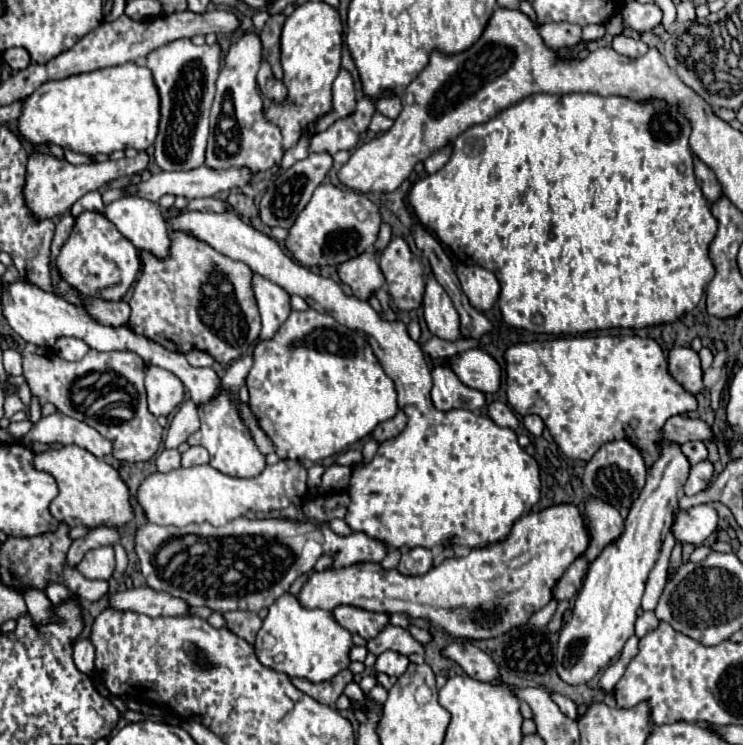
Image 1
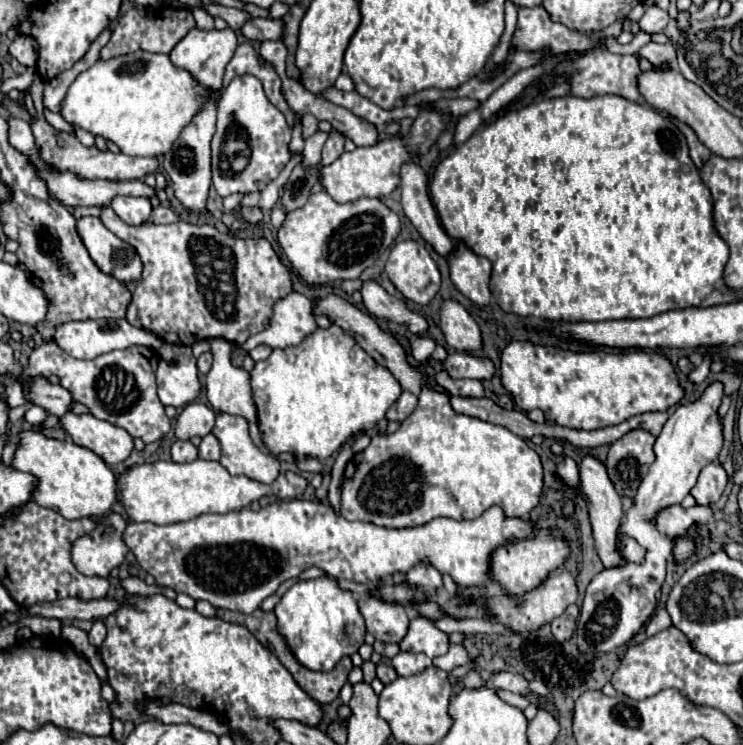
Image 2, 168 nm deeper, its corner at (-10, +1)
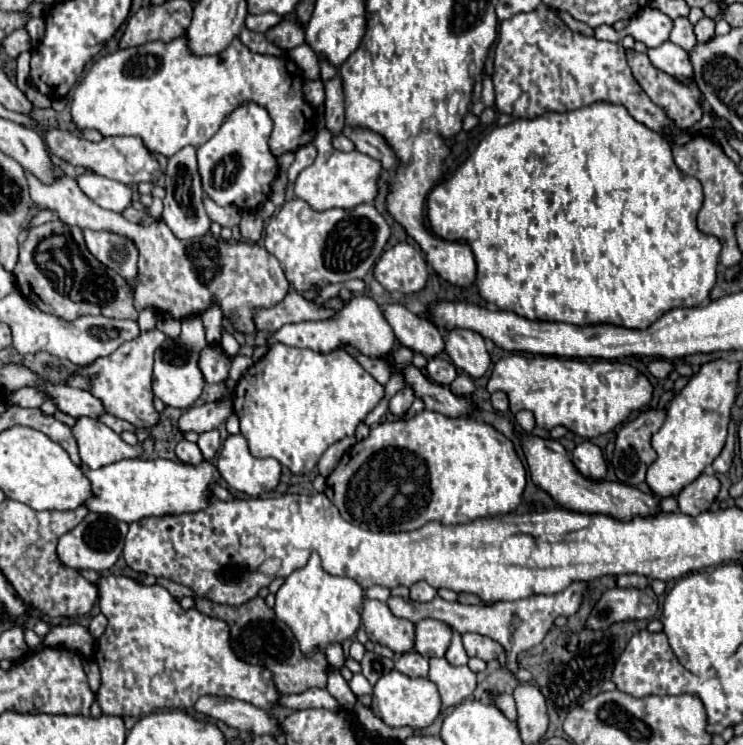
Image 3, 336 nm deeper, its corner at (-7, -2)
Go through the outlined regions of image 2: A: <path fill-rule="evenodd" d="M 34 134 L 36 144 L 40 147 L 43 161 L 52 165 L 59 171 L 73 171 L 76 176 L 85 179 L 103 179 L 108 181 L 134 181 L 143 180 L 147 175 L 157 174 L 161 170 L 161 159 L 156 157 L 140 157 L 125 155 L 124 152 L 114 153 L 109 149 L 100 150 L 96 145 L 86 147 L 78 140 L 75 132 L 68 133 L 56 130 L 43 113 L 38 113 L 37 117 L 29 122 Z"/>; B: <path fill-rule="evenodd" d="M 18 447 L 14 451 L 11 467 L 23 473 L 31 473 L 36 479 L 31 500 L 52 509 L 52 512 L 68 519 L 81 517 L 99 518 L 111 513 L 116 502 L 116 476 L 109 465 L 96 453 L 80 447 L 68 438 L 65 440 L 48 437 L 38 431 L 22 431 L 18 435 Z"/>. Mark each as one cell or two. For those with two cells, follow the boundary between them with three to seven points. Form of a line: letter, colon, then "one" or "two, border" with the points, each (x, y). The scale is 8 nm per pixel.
A: one
B: one

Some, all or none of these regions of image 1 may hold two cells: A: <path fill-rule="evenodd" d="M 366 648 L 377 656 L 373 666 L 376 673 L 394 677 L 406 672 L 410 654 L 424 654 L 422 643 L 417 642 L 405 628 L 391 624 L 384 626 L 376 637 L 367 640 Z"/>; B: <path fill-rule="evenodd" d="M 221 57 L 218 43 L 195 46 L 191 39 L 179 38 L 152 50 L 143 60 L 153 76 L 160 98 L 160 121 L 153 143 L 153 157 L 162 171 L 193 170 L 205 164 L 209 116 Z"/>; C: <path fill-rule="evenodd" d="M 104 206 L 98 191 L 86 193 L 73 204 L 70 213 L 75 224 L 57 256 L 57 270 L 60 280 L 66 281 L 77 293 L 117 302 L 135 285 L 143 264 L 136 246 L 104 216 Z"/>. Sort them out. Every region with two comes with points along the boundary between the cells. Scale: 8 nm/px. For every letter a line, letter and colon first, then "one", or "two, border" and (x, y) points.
A: two, border (377, 657), (387, 650), (401, 653), (407, 657)
B: one
C: two, border (102, 213), (100, 211), (85, 210), (75, 219)

